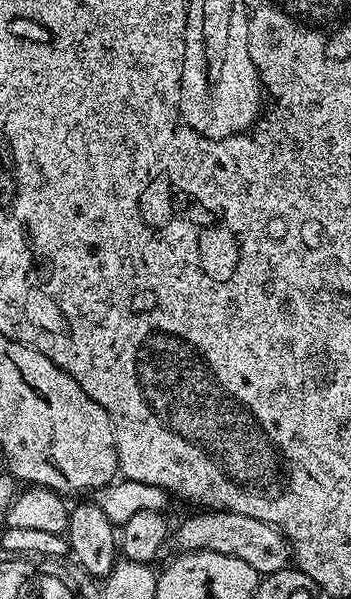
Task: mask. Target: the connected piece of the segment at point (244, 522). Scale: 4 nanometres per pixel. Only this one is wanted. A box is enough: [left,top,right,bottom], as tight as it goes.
[172,509,292,576]

